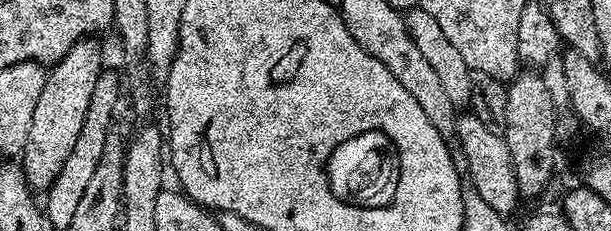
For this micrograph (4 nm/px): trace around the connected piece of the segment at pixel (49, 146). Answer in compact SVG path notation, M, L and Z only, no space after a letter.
M95 38L78 40L48 71L45 90L41 90L41 98L37 98L37 106L33 109L33 123L29 126L29 138L21 157L21 167L32 190L50 188L57 174L61 174L61 166L65 166L69 154L73 154L73 146L81 135L81 125L85 123L85 113L89 111L89 101L93 99L93 89L97 87L97 78L105 71L103 52L97 41Z

